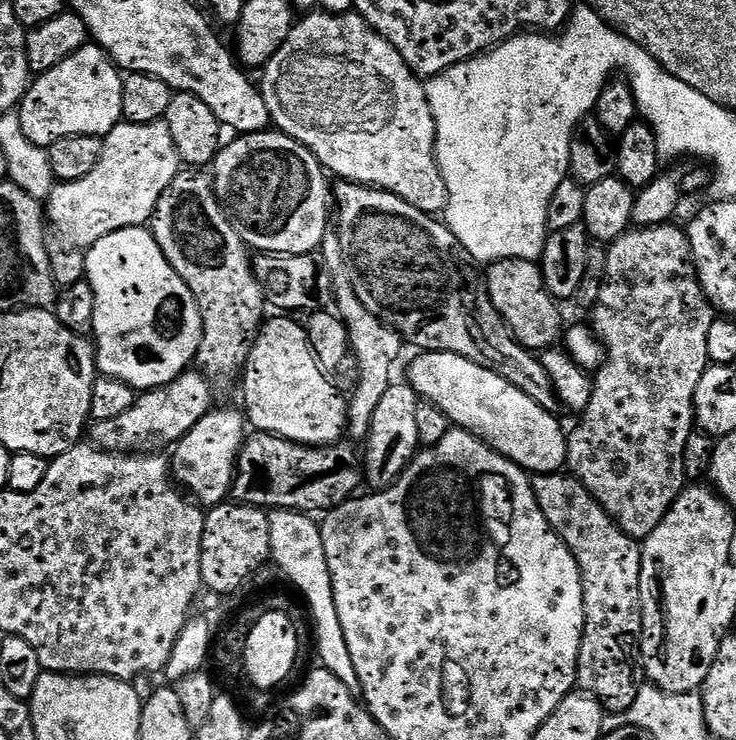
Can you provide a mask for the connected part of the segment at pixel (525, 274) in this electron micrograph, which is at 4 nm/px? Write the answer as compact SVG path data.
M498 260L487 265L486 287L498 314L508 324L512 336L529 350L551 348L561 339L561 305L544 285L539 263L531 260Z

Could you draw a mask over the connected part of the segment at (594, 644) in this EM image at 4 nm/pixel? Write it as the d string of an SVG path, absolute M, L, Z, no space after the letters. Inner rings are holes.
M542 472L531 477L532 489L538 498L546 522L560 535L562 542L574 554L582 578L584 595L584 633L578 654L576 682L579 691L588 693L600 703L605 713L624 712L633 705L642 687L640 663L640 635L642 634L642 606L640 605L640 575L642 574L641 545L625 534L606 514L606 510L578 482L575 476L559 472Z

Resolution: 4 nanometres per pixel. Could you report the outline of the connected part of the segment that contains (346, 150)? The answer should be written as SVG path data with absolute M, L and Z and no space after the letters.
M313 10L303 18L297 19L292 25L286 42L278 50L278 54L274 54L274 58L270 58L270 62L264 65L262 75L264 75L264 81L259 81L258 87L264 93L264 101L272 115L272 124L279 131L286 133L290 138L294 138L302 146L310 149L320 159L321 166L333 177L335 177L334 175L340 176L336 178L349 184L367 184L369 188L381 188L387 192L393 192L398 194L398 198L418 206L418 210L429 214L443 213L448 204L448 191L436 161L436 123L434 114L430 110L428 95L424 93L424 84L421 77L410 70L410 66L404 61L402 54L398 54L398 50L394 50L394 46L389 40L382 38L382 34L374 31L360 17L359 12L351 10L332 13L325 10Z

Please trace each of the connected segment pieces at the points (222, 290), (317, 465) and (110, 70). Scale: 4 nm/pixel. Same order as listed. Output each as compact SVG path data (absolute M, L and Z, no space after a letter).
M182 170L176 175L176 181L158 198L158 206L150 221L150 231L158 242L160 253L166 254L166 262L174 266L176 279L198 302L200 321L204 329L200 345L196 351L195 367L208 380L214 382L217 389L228 388L241 379L244 364L250 358L252 344L256 334L265 323L264 291L256 277L254 256L240 237L240 230L225 212L216 195L213 177L204 170Z
M253 431L245 437L237 460L237 474L232 484L231 497L237 503L266 510L277 508L294 509L299 512L317 514L329 512L351 499L359 484L363 483L363 463L355 443L343 440L337 445L305 445L283 439L269 432Z
M95 42L82 46L70 58L58 62L54 70L39 73L29 83L28 92L18 105L22 134L42 149L67 136L103 138L122 120L124 76L107 52Z

